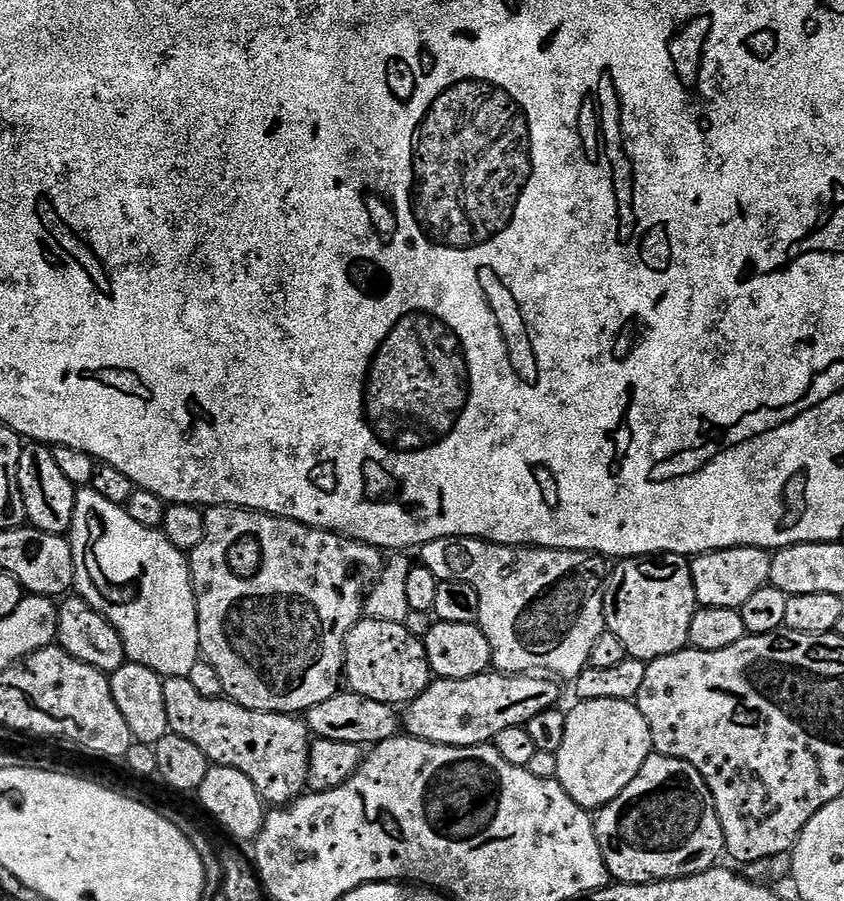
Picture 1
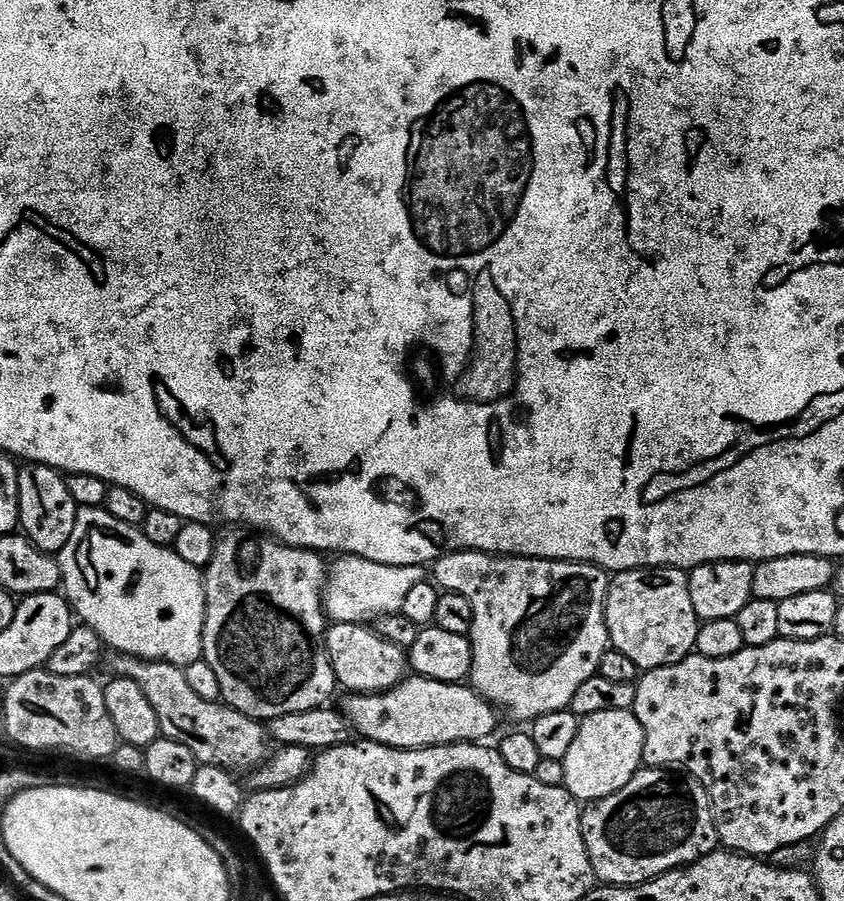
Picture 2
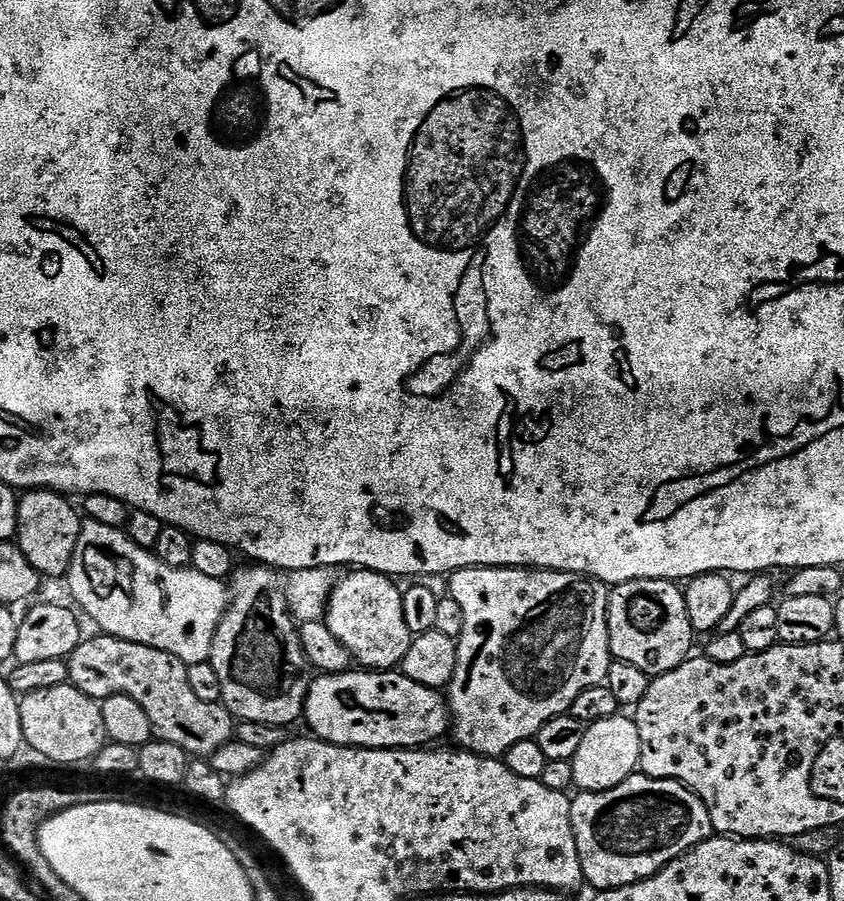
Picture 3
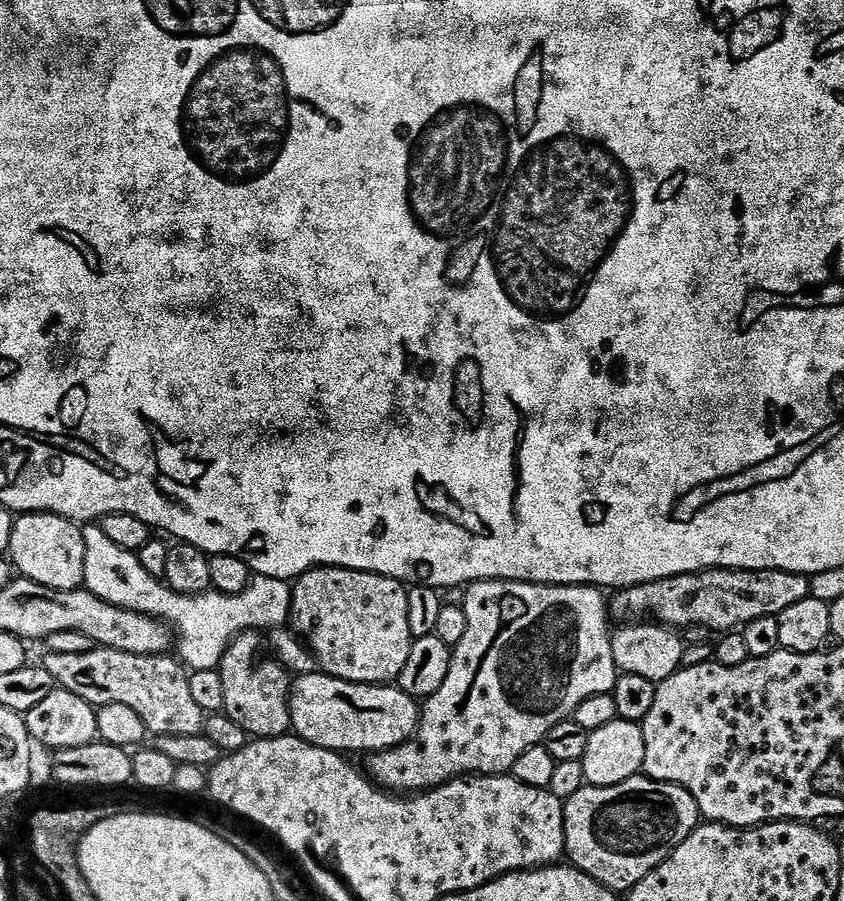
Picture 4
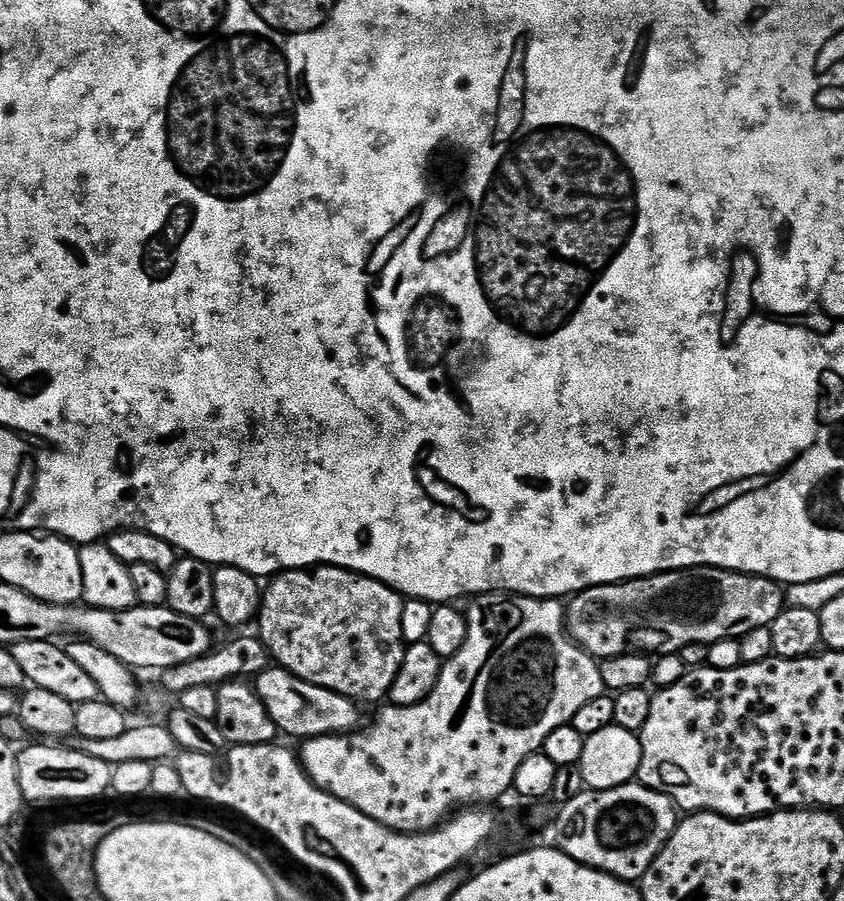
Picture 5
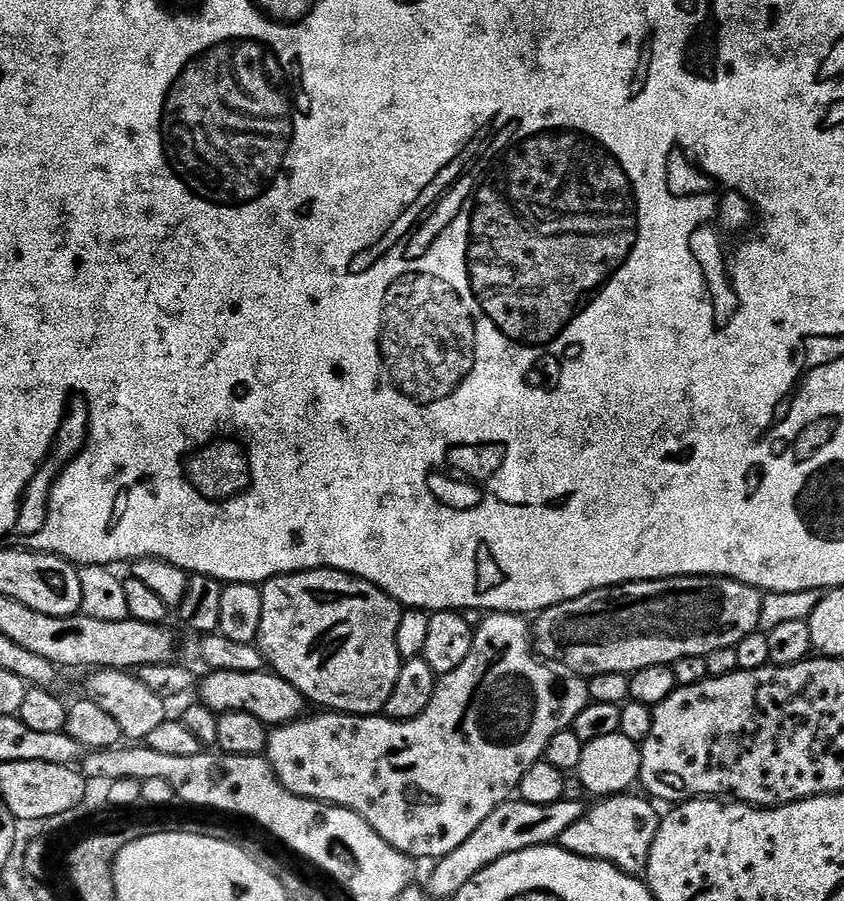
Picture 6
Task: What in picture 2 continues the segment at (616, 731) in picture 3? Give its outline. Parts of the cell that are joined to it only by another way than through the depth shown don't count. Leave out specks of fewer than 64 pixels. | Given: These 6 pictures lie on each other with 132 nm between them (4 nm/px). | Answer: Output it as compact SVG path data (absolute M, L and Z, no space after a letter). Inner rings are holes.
M602 710L602 714L583 717L578 738L574 738L574 746L570 746L570 754L566 754L563 764L563 787L577 802L595 802L622 790L644 764L644 735L636 713Z

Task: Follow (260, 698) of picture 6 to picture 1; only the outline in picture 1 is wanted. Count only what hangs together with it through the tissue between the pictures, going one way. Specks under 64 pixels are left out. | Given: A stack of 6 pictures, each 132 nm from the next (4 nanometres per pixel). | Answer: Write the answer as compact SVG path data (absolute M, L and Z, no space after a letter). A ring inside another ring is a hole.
M495 670L461 680L436 678L418 699L407 705L402 720L406 725L407 735L418 740L459 748L475 748L477 744L495 741L496 736L510 726L527 725L528 720L534 718L534 714L542 714L542 710L557 707L561 703L560 688L555 683L559 684L544 674L505 674Z

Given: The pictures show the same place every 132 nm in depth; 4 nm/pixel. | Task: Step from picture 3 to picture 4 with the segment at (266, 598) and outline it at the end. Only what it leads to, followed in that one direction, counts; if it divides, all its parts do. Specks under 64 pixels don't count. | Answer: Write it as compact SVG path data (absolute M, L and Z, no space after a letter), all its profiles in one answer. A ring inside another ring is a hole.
M256 630L240 633L225 650L218 671L198 670L189 675L188 681L190 694L204 713L223 712L230 722L242 726L249 737L269 740L289 735L292 726L288 710L290 676L270 654L265 637L263 640L260 636L263 635Z

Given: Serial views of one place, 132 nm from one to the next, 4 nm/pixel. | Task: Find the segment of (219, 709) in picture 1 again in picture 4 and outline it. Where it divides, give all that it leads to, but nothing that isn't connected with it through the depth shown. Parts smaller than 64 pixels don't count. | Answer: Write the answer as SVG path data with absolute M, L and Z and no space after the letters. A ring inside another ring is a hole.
M92 647L82 654L58 654L48 652L42 660L42 667L58 688L78 694L94 706L117 704L130 706L138 718L142 718L145 729L153 737L173 736L174 734L201 735L206 713L190 694L189 673L183 663L172 654L126 654L126 650Z

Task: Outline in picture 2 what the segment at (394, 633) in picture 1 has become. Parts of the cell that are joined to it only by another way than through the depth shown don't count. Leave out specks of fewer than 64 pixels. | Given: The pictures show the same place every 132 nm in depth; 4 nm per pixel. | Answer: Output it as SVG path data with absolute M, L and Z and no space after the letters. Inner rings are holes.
M367 623L358 624L332 624L328 630L326 646L330 654L330 662L334 666L336 683L341 689L352 694L371 694L374 692L388 692L395 688L401 680L405 679L410 665L405 649L399 648L394 642L382 638L375 627L370 627Z

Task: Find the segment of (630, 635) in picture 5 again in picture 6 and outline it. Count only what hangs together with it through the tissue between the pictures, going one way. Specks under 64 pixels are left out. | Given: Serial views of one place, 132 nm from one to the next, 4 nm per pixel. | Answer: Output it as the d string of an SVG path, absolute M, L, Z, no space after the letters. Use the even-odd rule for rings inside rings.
M668 576L664 580L637 580L627 584L618 584L614 588L599 588L593 592L582 594L573 600L567 600L544 609L535 617L536 624L534 620L531 625L532 642L537 656L581 678L591 678L598 674L622 674L628 676L638 670L646 670L646 666L662 666L663 664L676 666L679 660L692 660L695 656L706 658L714 650L735 648L738 642L742 642L742 638L754 634L760 628L764 597L765 593L761 592L759 588L732 580L729 576Z

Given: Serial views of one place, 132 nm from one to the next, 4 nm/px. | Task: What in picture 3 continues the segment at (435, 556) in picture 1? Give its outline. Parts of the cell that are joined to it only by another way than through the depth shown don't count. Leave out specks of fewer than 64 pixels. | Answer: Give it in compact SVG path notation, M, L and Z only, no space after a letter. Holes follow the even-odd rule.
M459 568L451 573L448 591L454 602L462 606L462 634L456 644L456 669L446 689L446 703L450 713L451 735L456 735L455 743L463 751L472 752L476 756L503 758L514 742L535 738L546 722L571 713L574 698L578 698L582 690L590 690L607 681L614 657L608 641L609 589L600 581L573 572L552 572L549 568Z

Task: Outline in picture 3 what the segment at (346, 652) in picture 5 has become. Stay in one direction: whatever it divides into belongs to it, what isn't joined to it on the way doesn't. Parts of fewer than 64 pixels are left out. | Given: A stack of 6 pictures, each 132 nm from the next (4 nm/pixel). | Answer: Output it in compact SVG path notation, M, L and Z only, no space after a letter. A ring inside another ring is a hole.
M367 570L349 571L349 576L341 575L328 599L328 610L324 613L323 621L327 624L330 634L346 646L353 661L364 670L392 670L403 665L406 650L410 650L414 634L410 626L406 626L406 613L402 611L402 598L404 597L401 585L393 577L384 576L381 572Z

